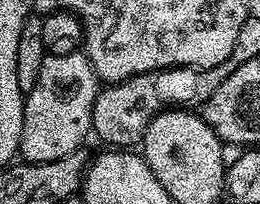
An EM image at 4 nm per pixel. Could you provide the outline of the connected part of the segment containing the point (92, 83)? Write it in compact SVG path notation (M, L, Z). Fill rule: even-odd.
M81 50L46 53L36 85L24 95L24 125L18 155L27 163L57 161L83 146L92 131L92 105L100 90L98 74Z

